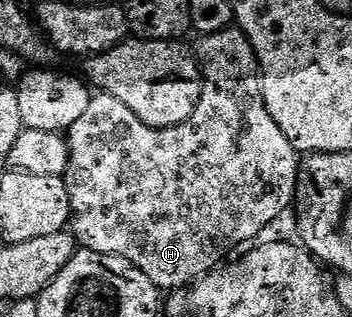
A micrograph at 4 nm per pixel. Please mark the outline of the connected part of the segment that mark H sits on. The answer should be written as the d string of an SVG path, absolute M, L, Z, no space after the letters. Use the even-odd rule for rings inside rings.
M231 27L219 33L203 36L198 45L196 60L202 70L202 98L196 111L189 121L171 129L148 131L146 125L128 107L120 103L112 95L99 92L91 96L88 111L72 123L68 130L70 142L70 166L64 178L66 190L70 196L70 224L69 232L73 233L75 242L81 248L91 249L104 255L116 255L128 259L133 265L144 271L148 279L162 291L182 291L194 284L199 277L214 272L227 260L226 252L242 245L245 241L253 242L286 208L295 204L294 192L298 186L298 171L300 168L300 154L288 143L288 135L280 129L276 119L272 117L266 106L264 91L262 90L262 70L258 63L258 56L249 38L237 27Z

